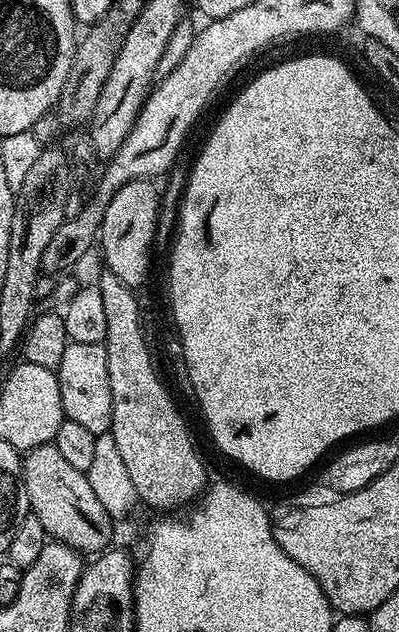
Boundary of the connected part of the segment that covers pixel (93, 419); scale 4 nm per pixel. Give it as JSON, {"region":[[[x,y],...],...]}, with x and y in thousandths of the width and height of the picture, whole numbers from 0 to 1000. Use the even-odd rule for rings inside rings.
{"region":[[[170,543],[143,584],[153,611],[158,657],[170,665],[216,674],[221,680],[258,685],[278,682],[278,612],[268,547],[256,544]]]}

